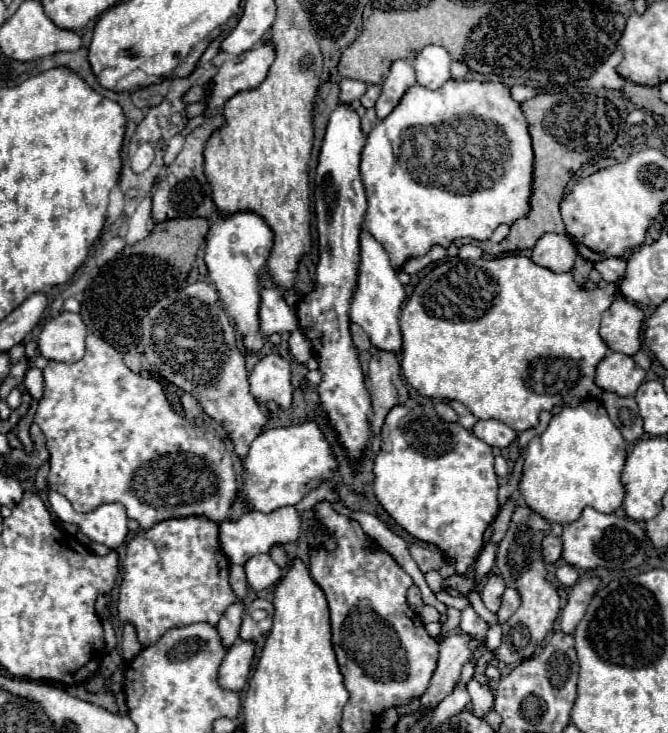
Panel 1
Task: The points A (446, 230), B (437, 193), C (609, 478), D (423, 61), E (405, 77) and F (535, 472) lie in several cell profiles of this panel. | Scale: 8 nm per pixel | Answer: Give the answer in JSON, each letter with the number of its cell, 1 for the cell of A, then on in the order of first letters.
{"A":1,"B":1,"C":2,"D":3,"E":4,"F":2}

